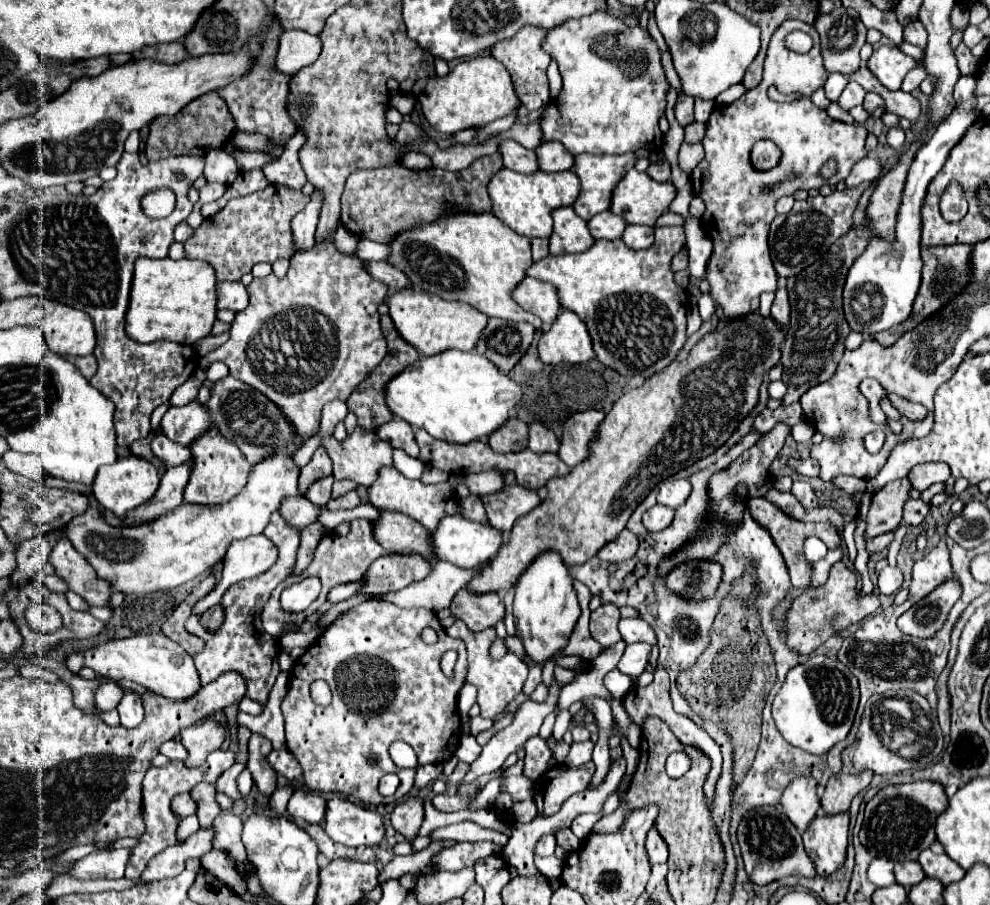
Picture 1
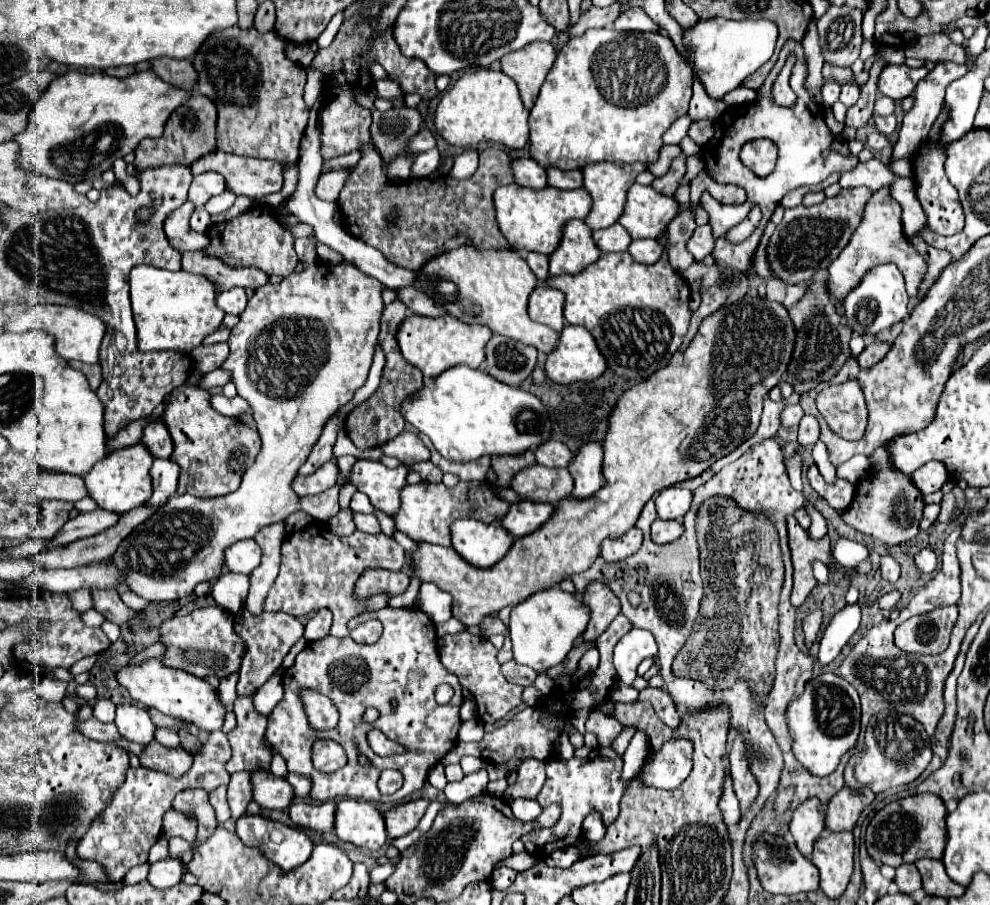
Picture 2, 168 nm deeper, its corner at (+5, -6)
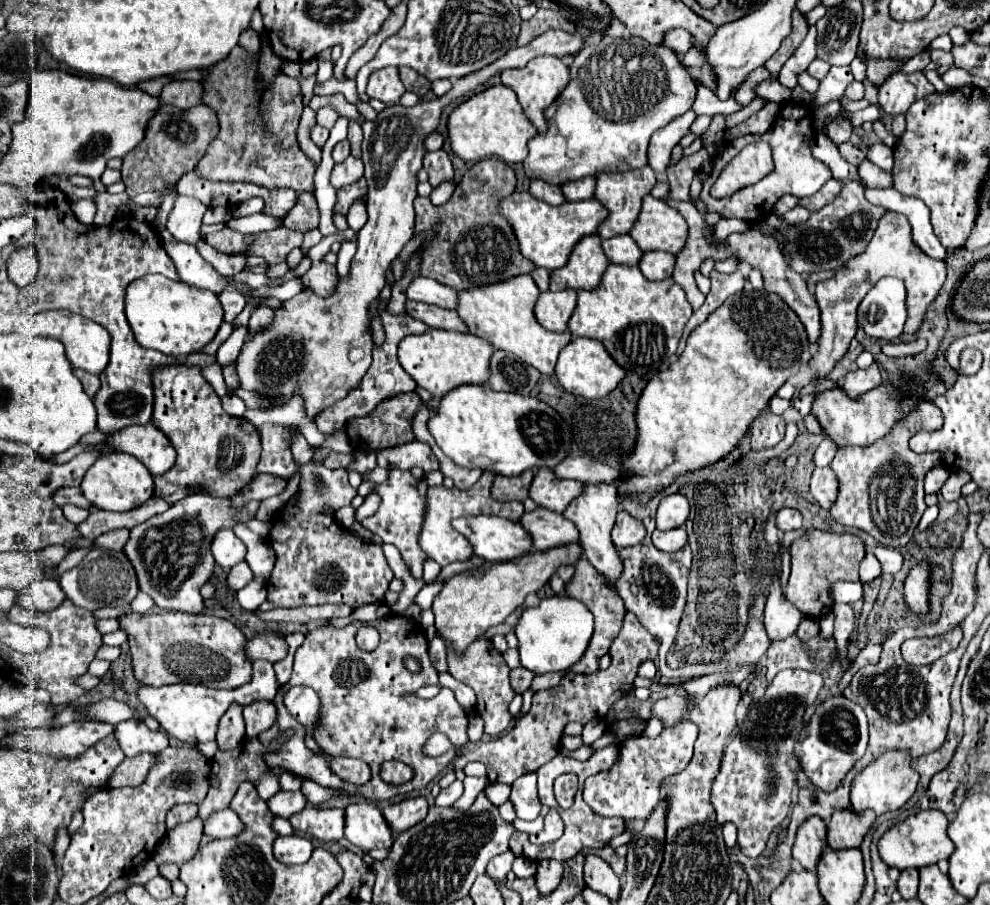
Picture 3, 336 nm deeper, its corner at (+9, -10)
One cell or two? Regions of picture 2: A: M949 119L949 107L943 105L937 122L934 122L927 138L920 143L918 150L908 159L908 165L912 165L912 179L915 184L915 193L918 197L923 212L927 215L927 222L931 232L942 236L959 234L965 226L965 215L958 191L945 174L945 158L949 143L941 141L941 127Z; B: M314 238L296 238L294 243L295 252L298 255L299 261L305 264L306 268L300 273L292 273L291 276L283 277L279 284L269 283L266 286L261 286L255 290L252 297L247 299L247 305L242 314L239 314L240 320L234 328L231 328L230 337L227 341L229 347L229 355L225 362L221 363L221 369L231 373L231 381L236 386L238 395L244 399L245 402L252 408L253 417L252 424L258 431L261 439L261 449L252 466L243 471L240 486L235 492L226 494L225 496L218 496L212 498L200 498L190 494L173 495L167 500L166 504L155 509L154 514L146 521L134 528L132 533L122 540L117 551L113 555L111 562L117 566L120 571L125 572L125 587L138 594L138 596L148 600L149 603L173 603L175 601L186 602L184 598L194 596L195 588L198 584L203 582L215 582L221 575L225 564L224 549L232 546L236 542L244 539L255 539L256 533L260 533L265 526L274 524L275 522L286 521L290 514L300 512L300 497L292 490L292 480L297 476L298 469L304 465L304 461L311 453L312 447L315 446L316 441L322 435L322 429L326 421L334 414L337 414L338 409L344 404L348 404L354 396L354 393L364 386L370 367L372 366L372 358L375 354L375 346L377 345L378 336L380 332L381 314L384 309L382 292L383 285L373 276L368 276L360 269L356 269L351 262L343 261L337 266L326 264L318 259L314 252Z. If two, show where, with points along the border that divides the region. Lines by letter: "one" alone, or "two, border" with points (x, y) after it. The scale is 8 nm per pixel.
A: one
B: one

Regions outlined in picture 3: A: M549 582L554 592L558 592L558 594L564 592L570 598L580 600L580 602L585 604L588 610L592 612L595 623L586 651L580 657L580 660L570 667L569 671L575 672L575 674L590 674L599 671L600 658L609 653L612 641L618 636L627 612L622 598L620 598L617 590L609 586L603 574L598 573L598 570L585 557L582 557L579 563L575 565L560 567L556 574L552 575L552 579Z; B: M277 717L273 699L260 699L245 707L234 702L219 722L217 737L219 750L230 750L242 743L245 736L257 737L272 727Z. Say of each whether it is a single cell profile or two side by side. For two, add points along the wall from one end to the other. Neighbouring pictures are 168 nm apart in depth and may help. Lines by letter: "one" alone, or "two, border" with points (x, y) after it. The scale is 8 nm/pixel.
A: two, border (575, 565), (573, 574), (564, 586), (564, 593)
B: two, border (243, 707), (242, 717), (245, 735)

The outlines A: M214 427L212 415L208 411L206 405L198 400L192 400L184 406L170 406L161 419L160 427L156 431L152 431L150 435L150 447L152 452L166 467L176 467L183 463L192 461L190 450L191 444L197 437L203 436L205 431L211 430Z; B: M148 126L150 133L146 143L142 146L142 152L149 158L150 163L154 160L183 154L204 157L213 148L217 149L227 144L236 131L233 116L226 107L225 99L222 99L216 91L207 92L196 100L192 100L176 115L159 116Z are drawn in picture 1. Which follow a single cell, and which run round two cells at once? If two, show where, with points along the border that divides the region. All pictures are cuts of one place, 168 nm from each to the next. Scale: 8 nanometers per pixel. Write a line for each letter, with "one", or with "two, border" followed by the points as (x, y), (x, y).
A: two, border (160, 426), (161, 430), (168, 437), (189, 447)
B: one

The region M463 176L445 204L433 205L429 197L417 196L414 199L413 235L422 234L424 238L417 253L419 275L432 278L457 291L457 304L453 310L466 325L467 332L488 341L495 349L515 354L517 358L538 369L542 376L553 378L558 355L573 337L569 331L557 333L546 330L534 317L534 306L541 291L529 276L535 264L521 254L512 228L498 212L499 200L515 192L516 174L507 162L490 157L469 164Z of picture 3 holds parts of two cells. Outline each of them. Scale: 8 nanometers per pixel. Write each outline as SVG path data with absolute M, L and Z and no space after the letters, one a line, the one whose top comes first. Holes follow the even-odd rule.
M490 157L469 164L463 176L445 204L433 205L429 197L414 199L413 235L422 234L424 238L417 253L419 275L461 291L529 274L535 264L521 254L512 228L498 212L499 200L515 192L514 170L500 158Z
M520 274L457 291L457 304L453 310L466 325L467 332L488 341L495 349L515 354L538 369L542 376L553 378L558 355L573 337L569 331L551 332L537 322L533 310L540 291L529 274Z

